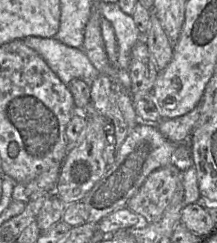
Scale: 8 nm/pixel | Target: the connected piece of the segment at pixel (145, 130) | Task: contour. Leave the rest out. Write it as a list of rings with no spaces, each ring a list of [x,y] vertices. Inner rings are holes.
[[[140,122],[130,129],[115,160],[82,202],[87,213],[87,222],[98,224],[112,212],[126,208],[128,201],[139,191],[147,177],[155,170],[174,163],[177,144],[169,141],[159,131],[157,124]]]

